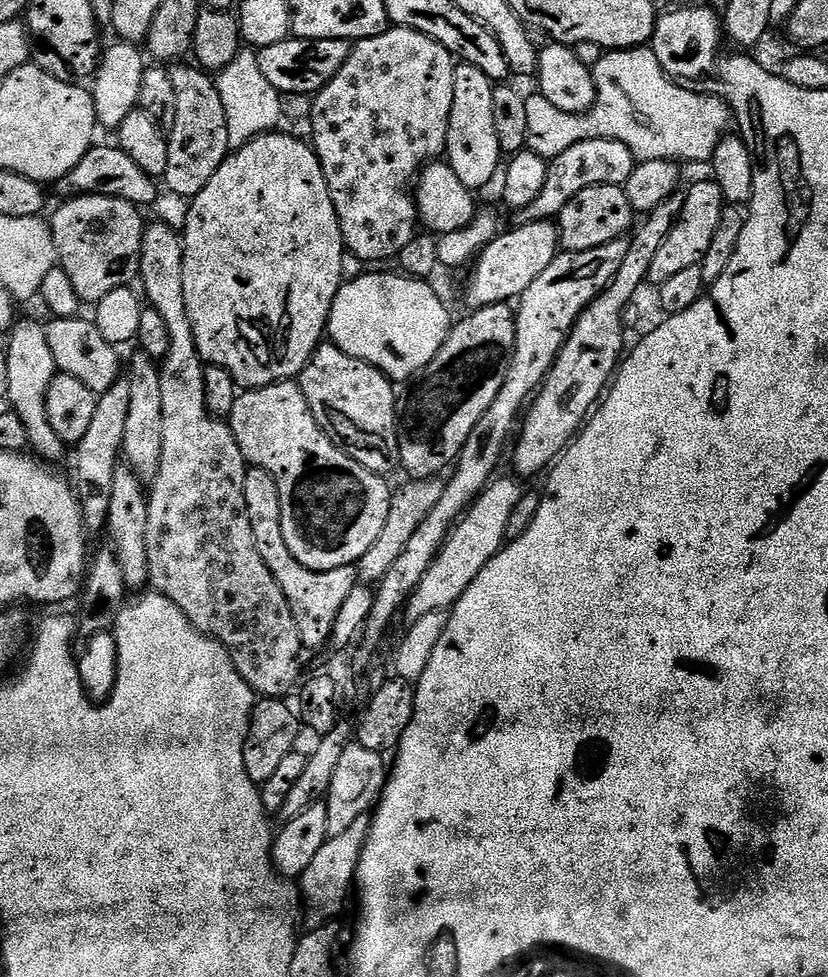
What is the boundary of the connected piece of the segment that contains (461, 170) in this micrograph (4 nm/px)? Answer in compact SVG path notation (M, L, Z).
M457 63L456 77L454 78L454 106L450 110L450 122L448 123L448 147L446 149L446 163L458 174L462 186L479 190L494 178L494 174L501 171L500 159L502 153L498 146L498 134L494 131L494 94L492 93L494 82L478 66L473 64Z

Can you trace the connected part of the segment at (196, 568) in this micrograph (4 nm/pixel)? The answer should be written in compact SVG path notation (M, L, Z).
M149 223L144 230L142 238L142 254L140 255L140 274L139 283L144 283L143 295L148 295L147 303L154 309L158 310L158 314L162 314L162 319L166 322L166 330L168 331L168 349L166 354L159 361L160 381L162 382L162 462L158 466L158 474L150 482L150 491L148 492L148 513L150 519L146 521L146 562L148 563L148 582L155 591L160 592L166 598L170 598L170 602L174 602L174 606L178 606L178 610L182 610L182 614L186 614L186 618L190 618L190 622L199 632L206 634L210 638L214 638L217 642L228 650L230 658L234 662L234 666L238 670L238 674L242 674L242 678L260 698L284 698L287 692L297 687L301 683L300 676L300 652L302 653L302 645L300 643L300 635L298 634L298 626L294 626L294 614L290 614L290 606L286 602L286 594L282 594L278 582L274 582L274 574L270 574L266 562L262 562L262 554L258 554L258 546L254 546L254 530L250 530L250 514L246 514L246 494L242 494L242 482L246 482L246 474L249 465L244 459L242 450L238 446L238 442L234 438L231 427L221 417L212 415L211 410L206 406L206 378L204 377L204 369L206 367L203 360L198 354L198 346L194 342L194 330L190 326L190 314L186 314L186 298L182 290L182 266L184 265L184 242L179 231L176 232L168 224L152 224Z

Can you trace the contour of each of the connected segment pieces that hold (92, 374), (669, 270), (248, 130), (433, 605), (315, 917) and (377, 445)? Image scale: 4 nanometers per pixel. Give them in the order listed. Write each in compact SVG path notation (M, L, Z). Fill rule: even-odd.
M79 315L52 318L46 324L46 342L50 342L50 354L54 354L57 373L78 378L82 386L91 392L101 393L110 390L121 379L122 364L117 345L102 338L102 330L91 319L82 320Z
M715 179L700 180L689 192L683 193L684 205L682 214L677 216L676 225L670 230L666 242L662 242L654 263L650 266L647 283L653 286L665 284L670 278L676 277L681 270L689 266L700 265L706 258L706 250L710 250L710 241L714 238L714 230L718 226L718 218L722 218L725 198Z
M242 50L215 77L216 89L222 98L222 110L226 110L226 134L229 149L235 150L246 146L259 136L267 136L281 123L281 92L262 74L262 66L258 66L258 55L252 50Z
M493 479L483 488L479 496L467 512L456 521L448 540L440 548L434 558L430 570L422 577L422 582L414 590L407 604L402 609L402 616L408 624L418 622L425 614L448 612L466 594L470 582L482 574L486 562L500 553L506 543L506 526L510 523L510 514L514 514L514 506L518 506L522 488L515 484L517 481Z
M366 815L354 821L342 834L329 836L322 850L318 850L318 855L310 861L310 866L306 866L304 873L298 877L302 912L309 929L325 927L343 910L348 892L350 896L356 882L358 862L362 858L364 843L368 841L371 825L371 815Z
M321 343L300 372L298 383L318 426L354 462L366 470L389 474L400 468L396 433L398 392L393 381L364 360L342 351L337 344Z

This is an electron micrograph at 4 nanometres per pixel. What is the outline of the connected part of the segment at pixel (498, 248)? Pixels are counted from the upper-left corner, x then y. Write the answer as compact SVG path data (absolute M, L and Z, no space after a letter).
M552 220L520 222L517 228L509 232L508 229L501 231L474 261L472 281L464 292L464 300L469 304L469 309L519 301L530 282L534 282L534 278L538 278L538 274L542 274L542 270L546 270L546 266L556 260L560 251L560 229Z

